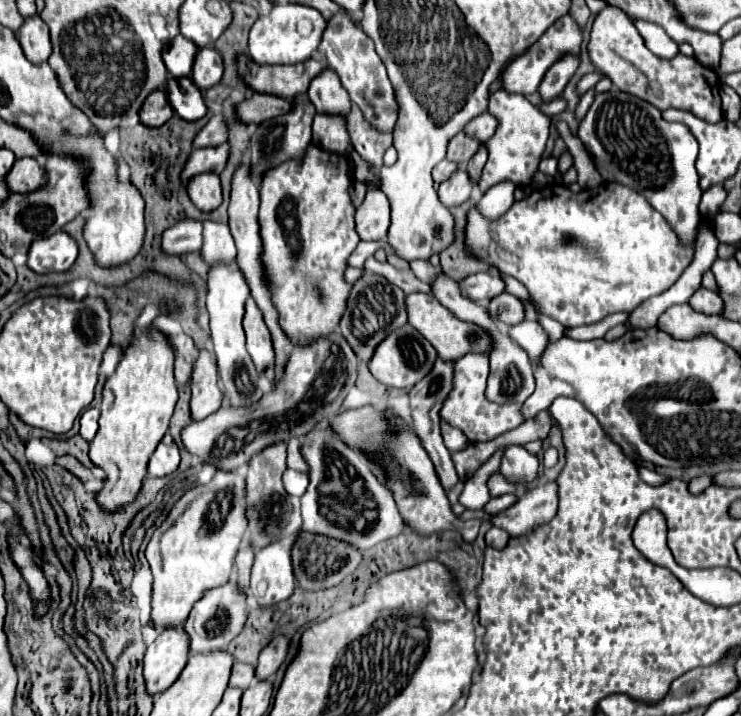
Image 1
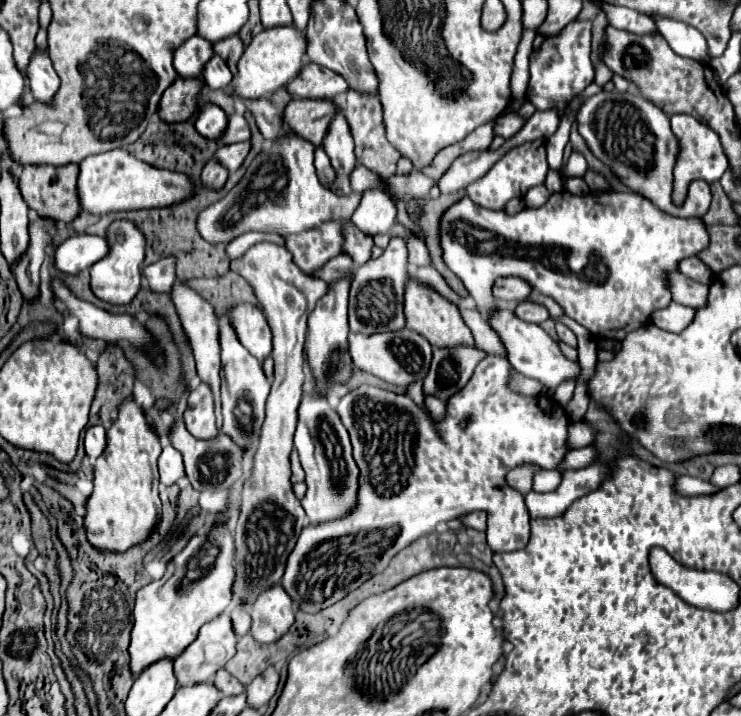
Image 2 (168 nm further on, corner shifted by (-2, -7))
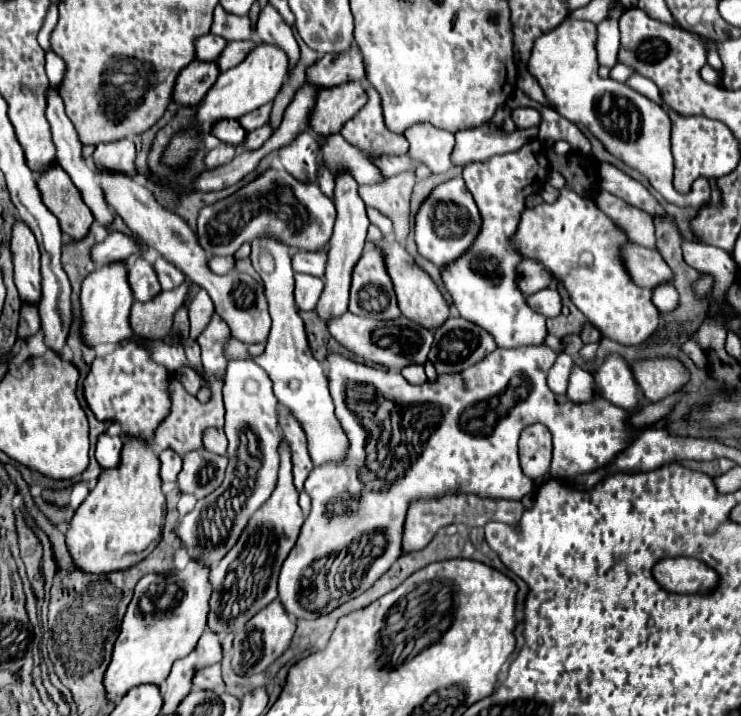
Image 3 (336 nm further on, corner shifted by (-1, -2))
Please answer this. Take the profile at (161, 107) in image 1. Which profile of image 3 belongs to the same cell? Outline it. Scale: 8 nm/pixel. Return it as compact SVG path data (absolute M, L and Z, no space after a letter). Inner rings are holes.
M191 61L183 73L177 75L175 87L173 87L173 101L183 107L197 107L207 91L213 87L213 83L219 77L219 69L215 63L203 63L203 61Z

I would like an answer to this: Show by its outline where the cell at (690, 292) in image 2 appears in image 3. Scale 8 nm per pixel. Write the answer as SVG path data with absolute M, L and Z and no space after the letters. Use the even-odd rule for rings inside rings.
M625 245L623 247L623 259L627 269L631 271L631 277L641 287L659 287L659 283L673 283L675 273L665 263L665 259L659 255L659 251L645 249L641 245Z

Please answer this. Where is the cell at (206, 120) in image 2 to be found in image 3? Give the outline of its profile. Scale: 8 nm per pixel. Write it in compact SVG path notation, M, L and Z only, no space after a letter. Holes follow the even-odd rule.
M235 119L215 123L215 127L209 133L227 145L241 145L245 139L245 129Z

